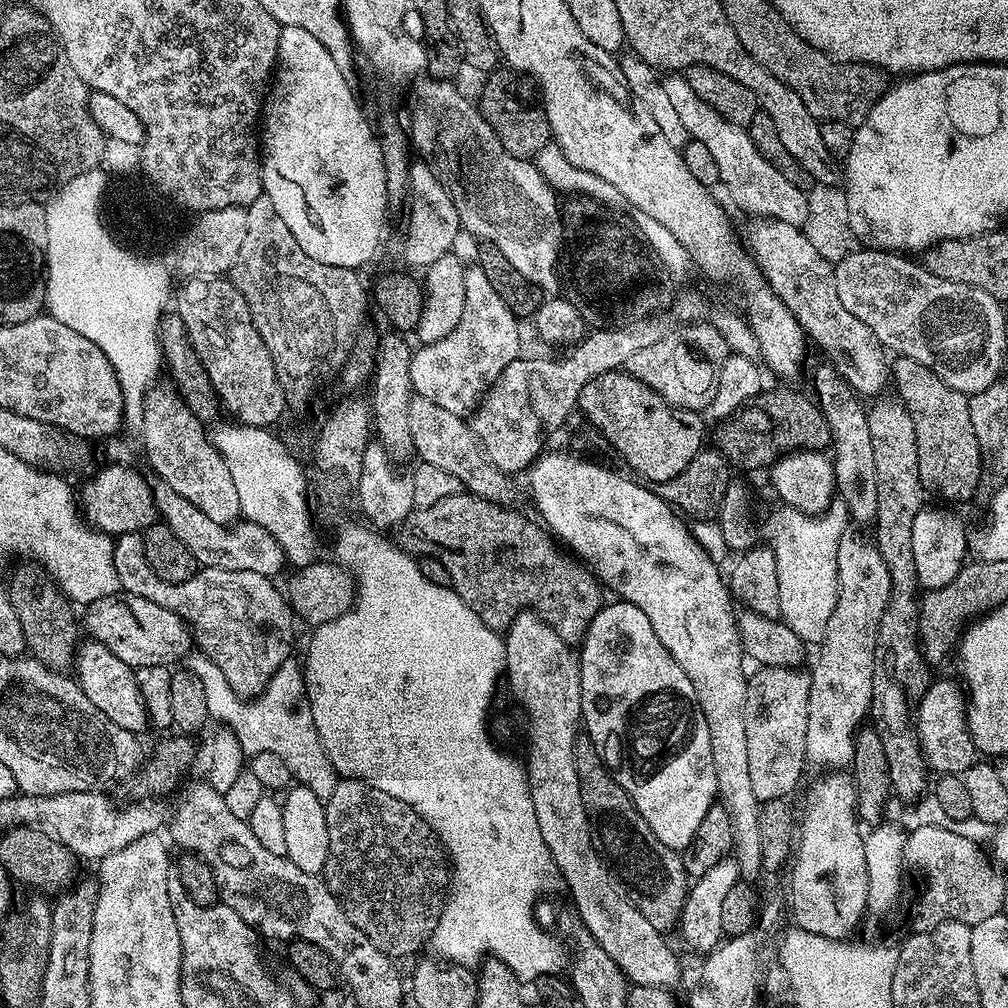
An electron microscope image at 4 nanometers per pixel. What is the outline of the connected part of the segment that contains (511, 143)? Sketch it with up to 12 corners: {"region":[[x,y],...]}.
{"region":[[507,66],[487,73],[480,113],[514,158],[552,140],[537,89]]}

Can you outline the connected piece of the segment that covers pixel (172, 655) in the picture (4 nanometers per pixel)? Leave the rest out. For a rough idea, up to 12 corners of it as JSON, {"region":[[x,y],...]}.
{"region":[[104,596],[82,628],[133,670],[193,647],[182,617],[150,598]]}

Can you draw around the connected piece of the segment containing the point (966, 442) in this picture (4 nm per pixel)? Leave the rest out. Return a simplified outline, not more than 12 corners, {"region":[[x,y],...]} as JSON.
{"region":[[897,355],[925,493],[968,500],[984,472],[968,396]]}

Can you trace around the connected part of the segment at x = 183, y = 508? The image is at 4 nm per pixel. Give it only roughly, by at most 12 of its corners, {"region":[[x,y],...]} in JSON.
{"region":[[155,485],[156,511],[197,565],[279,577],[270,530],[206,518]]}

